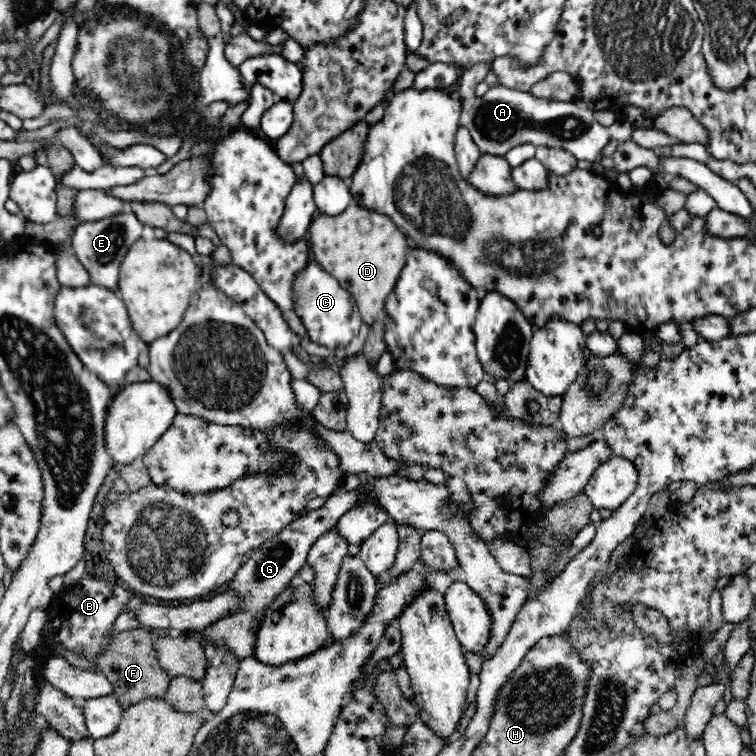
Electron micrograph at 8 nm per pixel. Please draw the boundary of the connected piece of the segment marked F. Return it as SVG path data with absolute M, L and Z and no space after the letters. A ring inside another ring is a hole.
M141 626L134 630L116 633L110 638L109 648L97 657L96 664L102 670L100 673L115 686L112 695L116 697L124 711L146 697L165 698L171 676L160 668L154 651L153 635L149 628Z

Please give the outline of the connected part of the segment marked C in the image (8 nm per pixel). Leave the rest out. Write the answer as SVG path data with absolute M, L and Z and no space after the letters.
M308 260L300 272L296 272L296 280L292 284L292 299L294 312L300 318L309 336L311 344L317 344L320 349L346 348L350 340L358 335L361 316L356 301L347 289L340 286L336 277L328 274L315 260Z

